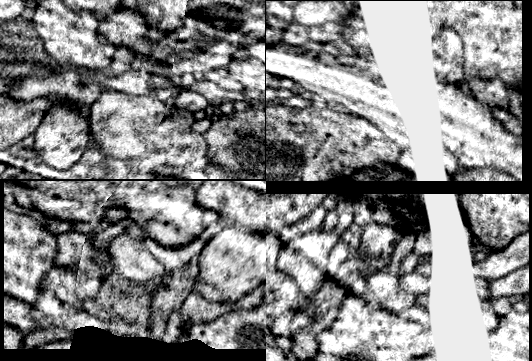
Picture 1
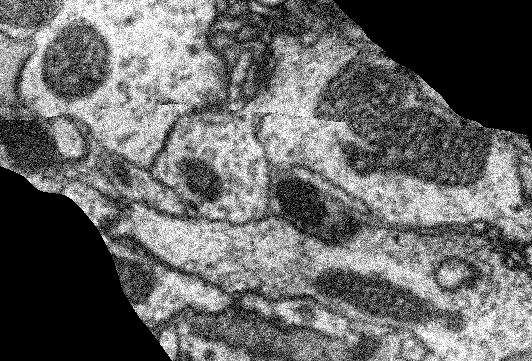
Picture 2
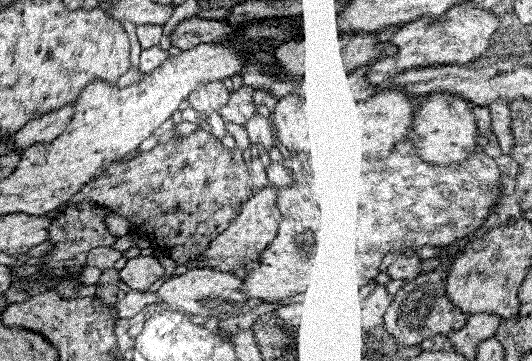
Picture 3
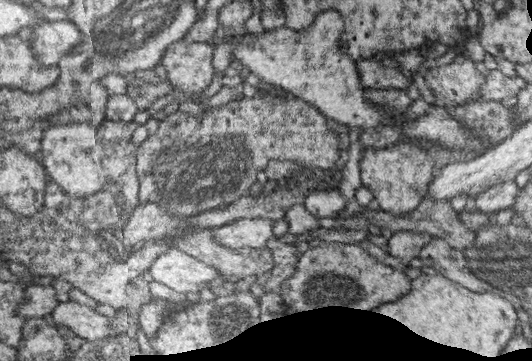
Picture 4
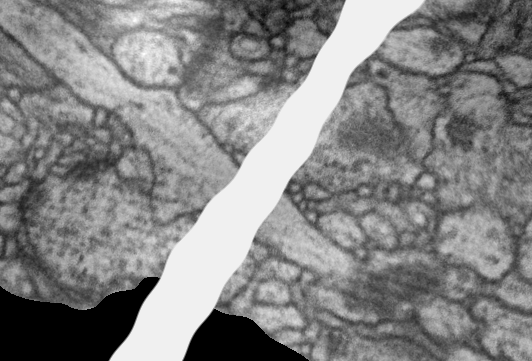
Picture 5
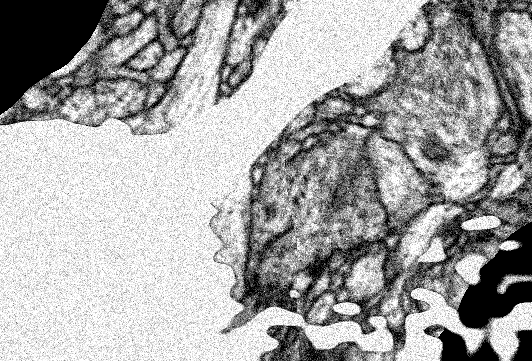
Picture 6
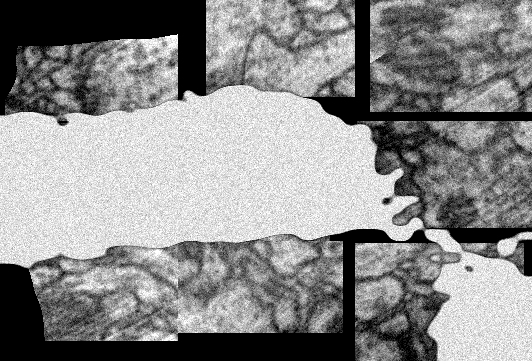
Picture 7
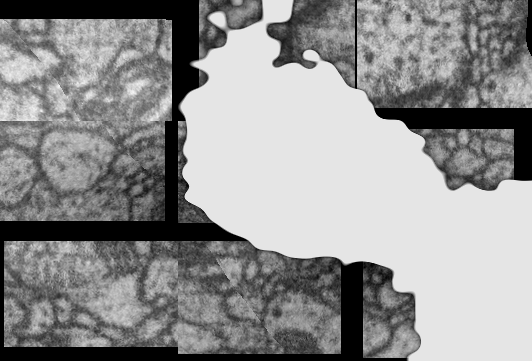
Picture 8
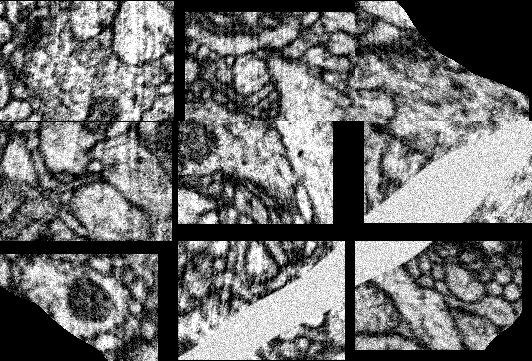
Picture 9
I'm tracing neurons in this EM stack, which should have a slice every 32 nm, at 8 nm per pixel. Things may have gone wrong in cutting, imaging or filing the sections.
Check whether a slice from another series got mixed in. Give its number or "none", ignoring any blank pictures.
2

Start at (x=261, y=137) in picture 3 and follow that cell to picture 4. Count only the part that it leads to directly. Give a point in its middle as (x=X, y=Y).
(x=121, y=108)

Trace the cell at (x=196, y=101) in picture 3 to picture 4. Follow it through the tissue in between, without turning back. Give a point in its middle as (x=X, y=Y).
(x=188, y=66)

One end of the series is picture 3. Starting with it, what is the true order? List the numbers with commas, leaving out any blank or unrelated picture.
3, 6, 5, 7, 1, 9, 8, 4

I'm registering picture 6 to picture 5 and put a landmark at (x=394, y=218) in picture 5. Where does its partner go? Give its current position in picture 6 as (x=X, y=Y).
(x=318, y=112)

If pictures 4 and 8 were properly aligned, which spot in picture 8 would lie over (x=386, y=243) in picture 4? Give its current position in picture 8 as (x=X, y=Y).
(x=372, y=292)

